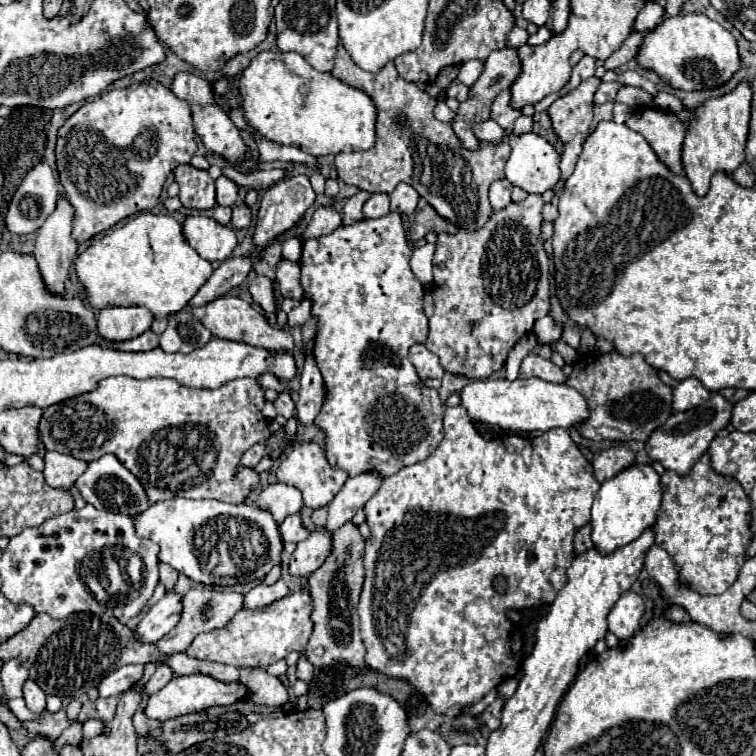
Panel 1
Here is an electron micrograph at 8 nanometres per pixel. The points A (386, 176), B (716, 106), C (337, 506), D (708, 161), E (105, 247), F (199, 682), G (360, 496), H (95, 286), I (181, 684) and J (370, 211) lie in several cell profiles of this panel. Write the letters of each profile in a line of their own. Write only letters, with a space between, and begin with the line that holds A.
A
B D
C G
E H
F I
J

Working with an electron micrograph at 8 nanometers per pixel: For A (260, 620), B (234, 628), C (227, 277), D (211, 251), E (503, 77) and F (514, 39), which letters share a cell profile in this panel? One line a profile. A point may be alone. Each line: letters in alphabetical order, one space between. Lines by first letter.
A B
C
D
E
F

